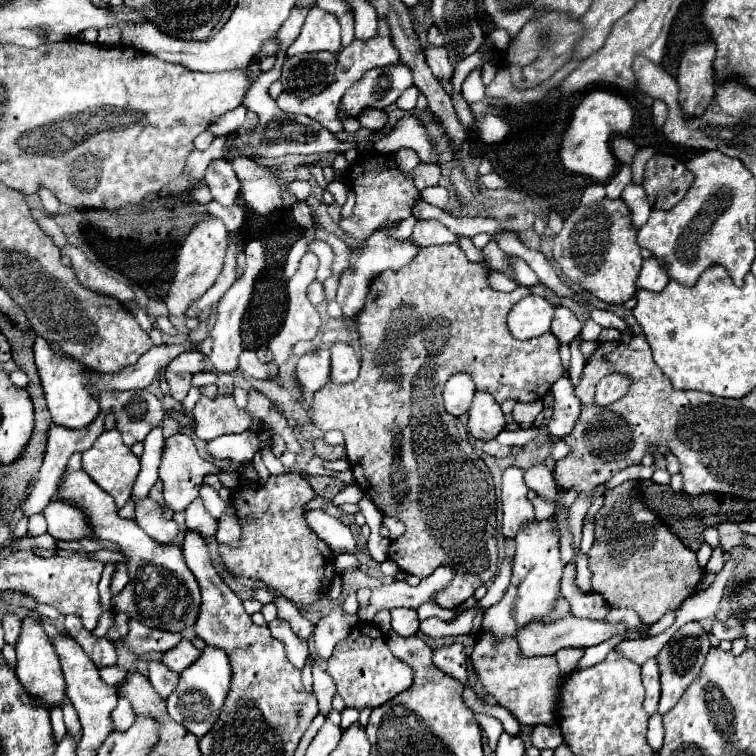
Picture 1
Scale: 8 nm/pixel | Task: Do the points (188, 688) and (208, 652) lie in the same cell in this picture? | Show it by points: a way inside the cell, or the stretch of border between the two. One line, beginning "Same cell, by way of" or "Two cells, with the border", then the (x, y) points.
Same cell, by way of (200, 670)

